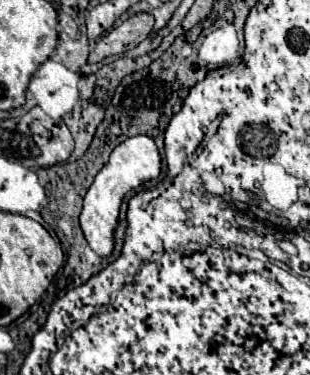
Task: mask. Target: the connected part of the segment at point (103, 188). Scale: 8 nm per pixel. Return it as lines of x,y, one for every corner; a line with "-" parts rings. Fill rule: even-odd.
133,136
121,142
113,152
109,162
101,168
101,172
95,176
85,200
83,200
83,212
81,212
81,228
89,242
89,248
95,250
99,256
109,256
113,250
113,230
117,226
119,208
123,202
123,196
141,186
147,180
157,178
161,172
161,156
159,150
149,136

